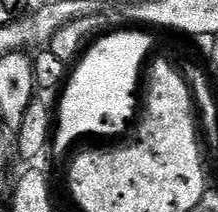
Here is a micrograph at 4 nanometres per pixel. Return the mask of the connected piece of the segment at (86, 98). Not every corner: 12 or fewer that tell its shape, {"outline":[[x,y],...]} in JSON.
{"outline":[[145,30],[92,41],[60,93],[52,151],[139,112]]}

